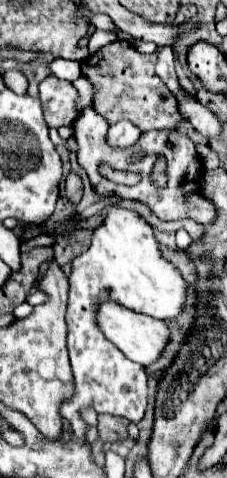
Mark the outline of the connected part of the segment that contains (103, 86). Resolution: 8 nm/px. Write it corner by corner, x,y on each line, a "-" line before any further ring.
114,41
106,47
102,47
100,51
96,51
94,55
90,55
88,59
82,61
82,75
88,77
88,81
92,81
94,87
94,111
102,117
106,117
106,121
112,125
120,119
128,119
132,121
140,131
150,131
150,129
176,129
176,125
182,121
182,115
178,111
178,101
176,97
170,93
170,89
162,83
162,79
156,75
154,65
156,65
158,55
144,55
140,51
136,51
136,47
130,41

